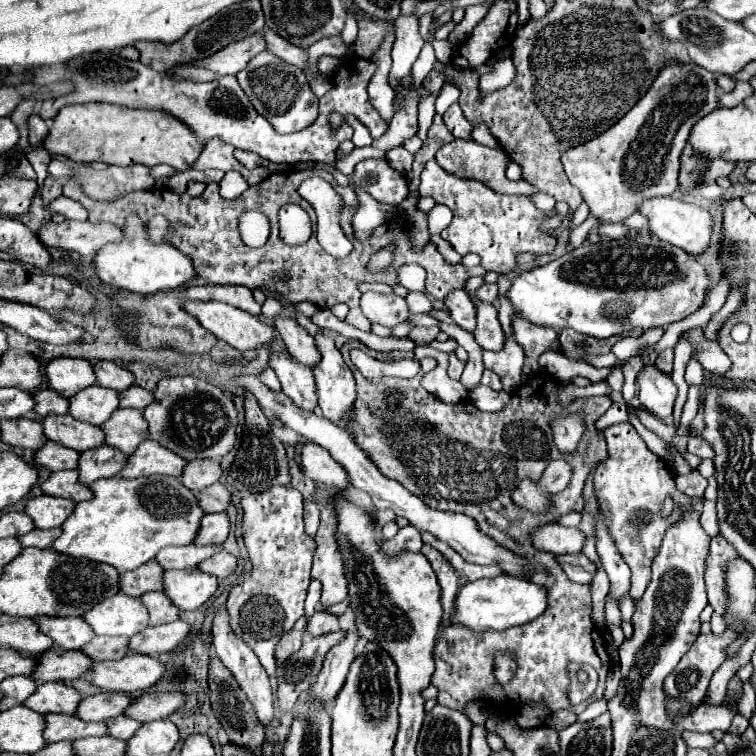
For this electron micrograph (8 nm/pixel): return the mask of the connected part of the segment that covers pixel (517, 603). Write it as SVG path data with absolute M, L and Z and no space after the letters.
M498 575L490 579L478 579L474 583L466 583L460 587L456 597L456 615L452 623L462 623L474 631L486 631L486 629L508 629L514 625L524 625L534 621L544 613L548 607L548 591L532 581L510 577L510 575Z

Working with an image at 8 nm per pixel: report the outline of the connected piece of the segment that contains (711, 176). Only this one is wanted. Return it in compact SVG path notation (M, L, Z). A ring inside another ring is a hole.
M714 159L704 175L704 181L710 183L710 181L716 181L718 177L724 177L724 175L730 175L734 169L736 169L738 163L728 163L726 159Z

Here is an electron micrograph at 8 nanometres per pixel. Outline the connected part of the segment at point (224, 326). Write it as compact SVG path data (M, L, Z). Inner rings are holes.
M196 301L196 303L184 303L184 309L200 319L200 325L216 335L218 339L226 341L238 351L258 349L258 347L270 347L274 343L274 329L258 317L240 311L226 303L208 303L208 301Z

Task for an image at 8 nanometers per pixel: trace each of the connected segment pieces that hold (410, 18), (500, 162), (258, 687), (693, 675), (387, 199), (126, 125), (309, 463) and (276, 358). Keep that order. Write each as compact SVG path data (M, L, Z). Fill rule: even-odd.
M400 15L396 21L396 41L392 47L392 71L390 71L390 83L396 87L398 79L408 75L412 69L412 63L416 61L424 39L418 31L418 17L416 15Z
M454 139L452 143L444 145L438 153L436 153L436 163L456 175L456 177L464 177L464 179L476 179L476 181L484 181L488 187L500 191L500 193L520 193L520 195L534 195L538 193L536 187L532 187L528 181L520 179L520 183L508 181L504 171L506 171L506 155L500 149L488 149L476 141L464 141L464 139Z
M218 607L216 613L214 613L214 621L212 621L212 647L214 647L214 653L220 657L220 661L234 673L234 677L240 683L240 687L248 695L248 699L254 703L256 713L258 713L262 725L266 727L272 721L274 713L276 713L276 709L274 709L274 693L270 689L268 675L266 675L264 667L260 667L260 661L256 659L254 651L228 627L228 611L226 611L226 607Z
M702 623L702 631L700 631L700 637L696 639L696 643L690 647L690 651L682 657L682 661L676 665L676 669L666 677L664 681L664 691L666 695L672 695L672 697L678 697L678 699L690 699L694 707L698 707L702 701L704 701L704 693L708 689L708 683L710 683L710 677L712 673L726 661L726 649L730 643L734 643L736 639L736 633L726 629L724 633L714 633L710 629L710 623Z
M386 159L360 161L350 175L350 185L368 191L378 203L402 205L408 197L408 179L394 171Z
M108 103L68 105L54 117L54 125L44 139L44 147L52 155L66 155L74 163L102 161L108 165L132 165L148 163L148 167L166 163L176 173L192 167L196 155L204 149L204 143L180 123L174 115L164 111L128 109Z
M314 443L296 447L296 461L306 473L306 477L318 483L324 483L336 491L346 491L350 487L344 467L340 467L340 463L336 463L332 455L328 455L328 451L316 447Z
M270 351L270 367L276 371L282 383L282 393L288 395L292 403L296 403L296 407L302 407L306 411L312 411L318 407L316 381L310 367L278 351Z

